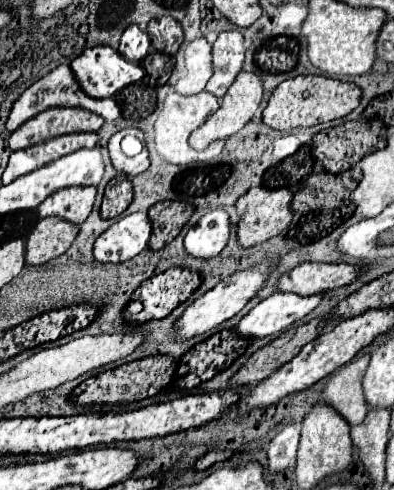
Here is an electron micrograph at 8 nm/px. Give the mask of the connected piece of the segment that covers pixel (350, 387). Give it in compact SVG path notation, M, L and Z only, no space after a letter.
M361 355L355 361L349 361L347 365L343 365L337 373L333 373L333 377L329 379L321 395L321 403L333 405L333 409L351 427L359 425L369 411L369 405L365 403L365 395L361 387L361 379L365 375L367 363L369 363L369 355Z

